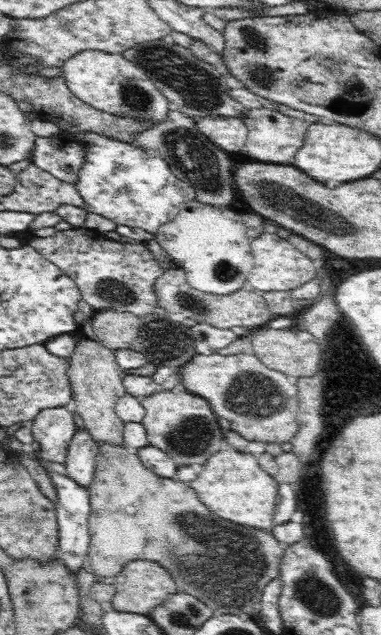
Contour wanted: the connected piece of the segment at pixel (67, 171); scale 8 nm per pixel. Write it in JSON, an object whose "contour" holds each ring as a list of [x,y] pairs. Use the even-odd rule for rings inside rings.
{"contour":[[[36,135],[30,160],[60,181],[74,185],[85,164],[88,147],[72,135]]]}

